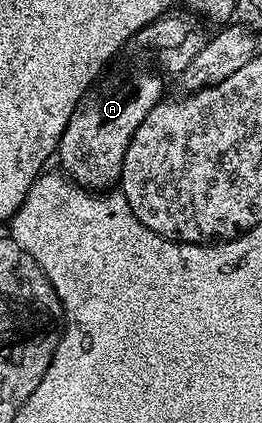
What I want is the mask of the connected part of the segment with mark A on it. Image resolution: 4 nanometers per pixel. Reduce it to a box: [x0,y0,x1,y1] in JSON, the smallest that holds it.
[56,70,164,192]

